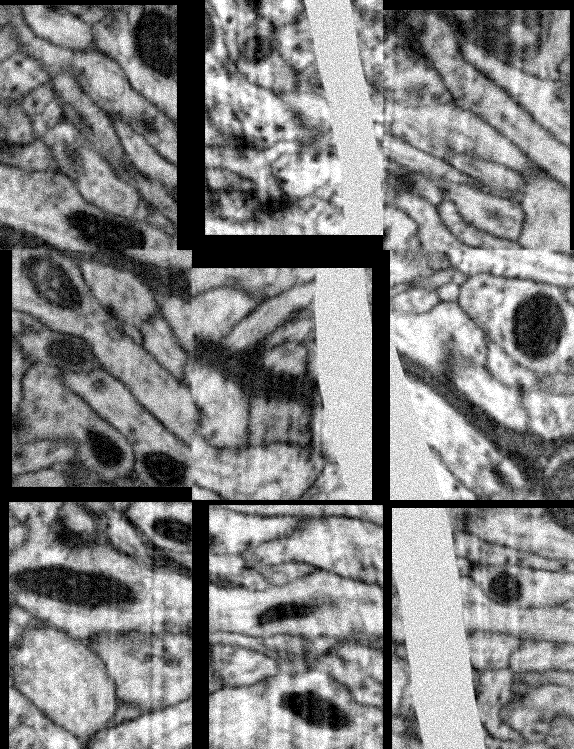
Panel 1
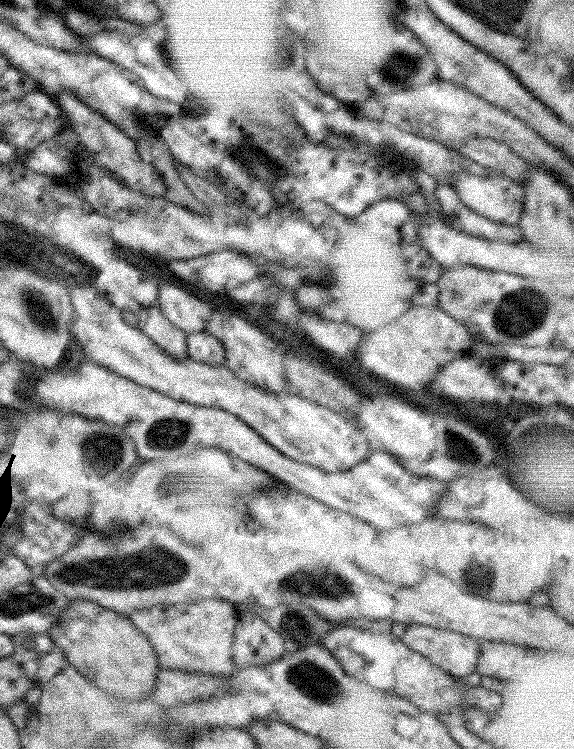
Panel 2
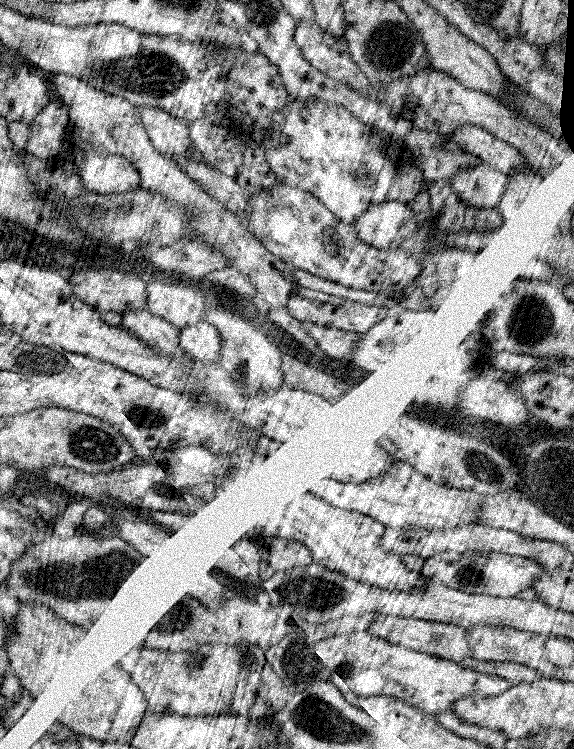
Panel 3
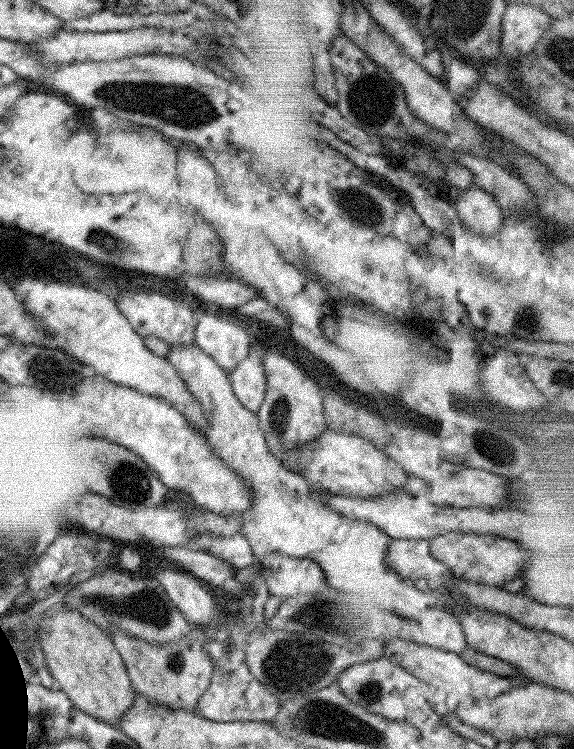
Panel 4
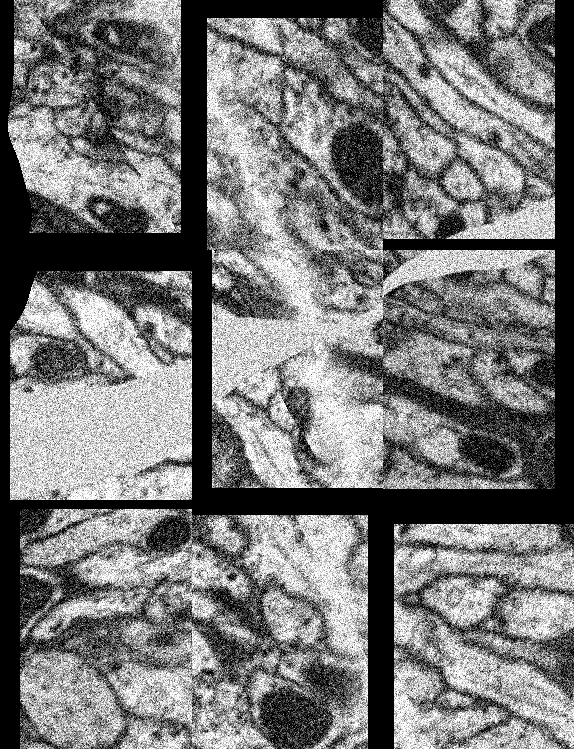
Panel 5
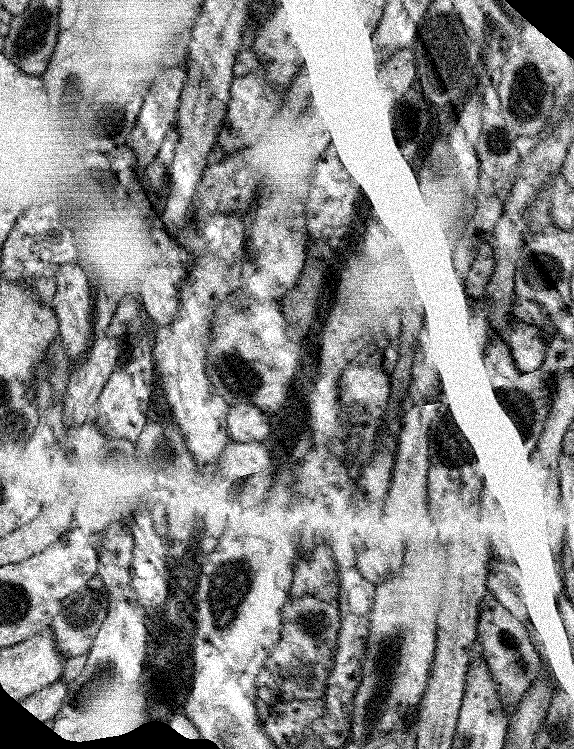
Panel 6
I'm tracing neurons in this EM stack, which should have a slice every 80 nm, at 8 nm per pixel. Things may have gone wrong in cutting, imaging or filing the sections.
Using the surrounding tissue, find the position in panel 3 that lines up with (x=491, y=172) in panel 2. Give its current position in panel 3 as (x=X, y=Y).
(x=473, y=156)

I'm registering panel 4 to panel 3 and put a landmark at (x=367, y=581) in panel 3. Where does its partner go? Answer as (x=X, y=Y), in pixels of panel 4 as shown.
(x=385, y=601)

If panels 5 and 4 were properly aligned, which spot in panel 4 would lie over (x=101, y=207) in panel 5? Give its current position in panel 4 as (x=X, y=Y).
(x=105, y=242)

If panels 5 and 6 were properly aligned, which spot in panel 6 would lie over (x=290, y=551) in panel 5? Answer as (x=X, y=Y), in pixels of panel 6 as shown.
(x=194, y=322)

